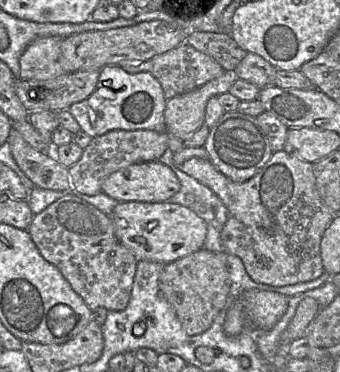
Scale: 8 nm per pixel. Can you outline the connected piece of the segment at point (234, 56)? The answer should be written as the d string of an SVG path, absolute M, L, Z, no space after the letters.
M195 31L186 43L212 57L225 71L233 71L247 54L229 33Z

